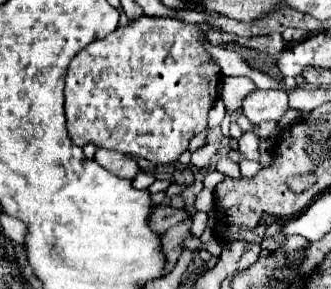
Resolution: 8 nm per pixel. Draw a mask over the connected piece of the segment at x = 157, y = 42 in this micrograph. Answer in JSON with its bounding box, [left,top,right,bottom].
[65,17,219,165]

